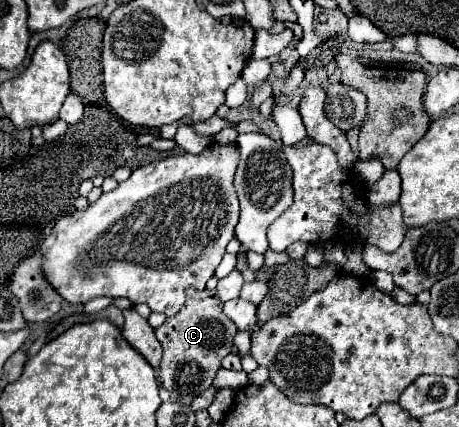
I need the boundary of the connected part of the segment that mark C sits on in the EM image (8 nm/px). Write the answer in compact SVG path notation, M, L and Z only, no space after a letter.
M185 290L187 300L179 314L167 318L157 330L157 340L163 346L163 358L159 364L157 380L161 384L161 392L165 400L183 402L183 406L191 406L193 400L203 394L217 370L221 368L221 360L231 354L233 338L237 334L235 324L223 314L223 302L219 300L215 290Z

